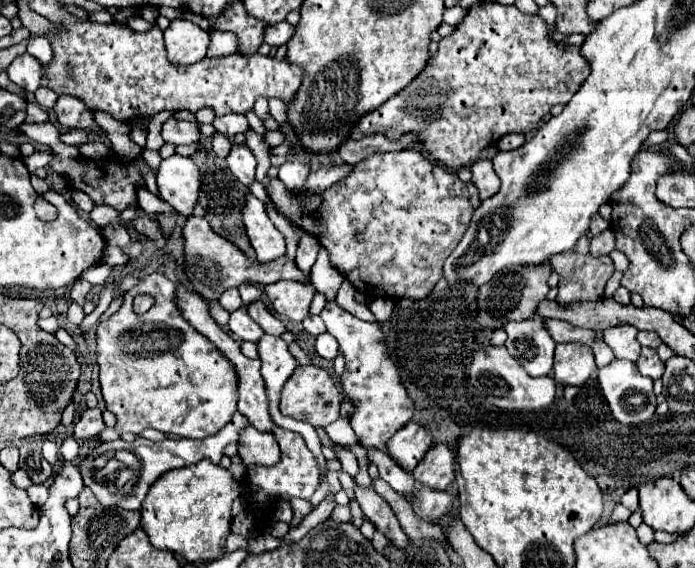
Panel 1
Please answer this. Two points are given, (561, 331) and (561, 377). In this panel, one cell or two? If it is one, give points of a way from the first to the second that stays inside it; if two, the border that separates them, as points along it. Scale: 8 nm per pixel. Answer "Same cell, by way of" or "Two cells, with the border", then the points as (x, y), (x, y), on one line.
Two cells, with the border (558, 343), (576, 342), (579, 344), (584, 344), (592, 347)

